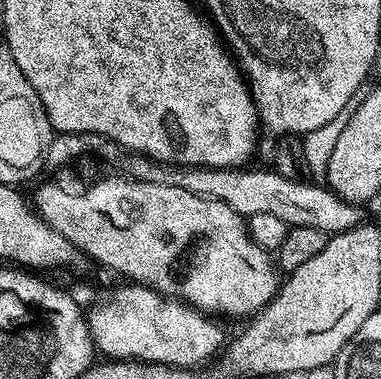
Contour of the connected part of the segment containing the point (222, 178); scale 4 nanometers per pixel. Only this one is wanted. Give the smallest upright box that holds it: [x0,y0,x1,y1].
[45,132,363,234]

